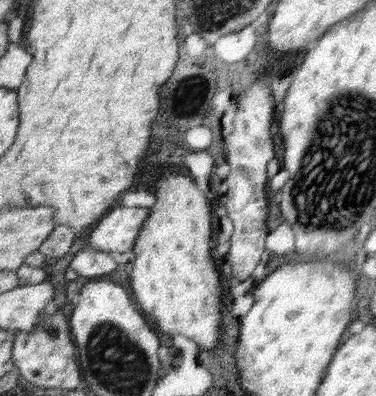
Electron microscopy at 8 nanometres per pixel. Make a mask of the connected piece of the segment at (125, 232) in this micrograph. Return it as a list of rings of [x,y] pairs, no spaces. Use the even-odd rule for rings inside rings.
[[[119,204],[111,208],[89,230],[89,246],[108,253],[131,250],[147,216],[149,208],[141,206],[125,207]]]

